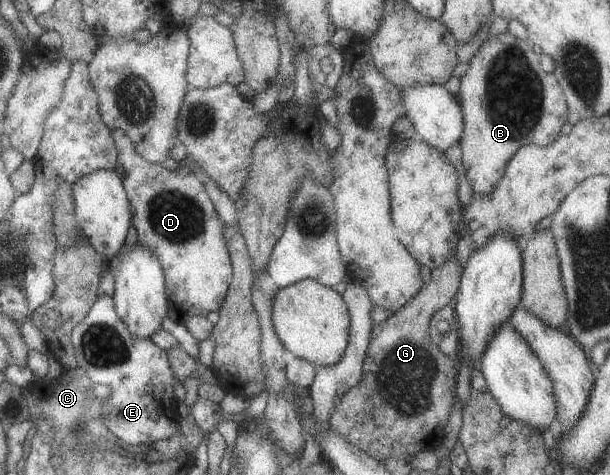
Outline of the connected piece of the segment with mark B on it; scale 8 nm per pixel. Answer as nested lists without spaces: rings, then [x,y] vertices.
[[[508,32],[496,34],[480,44],[468,62],[468,68],[462,77],[456,98],[462,112],[462,138],[460,150],[462,166],[466,170],[466,178],[470,190],[474,194],[490,194],[500,182],[504,168],[516,150],[526,144],[550,146],[560,133],[560,128],[567,122],[567,106],[564,93],[560,90],[553,73],[544,72],[538,62],[539,55],[532,51],[532,44],[526,40],[515,38]]]

